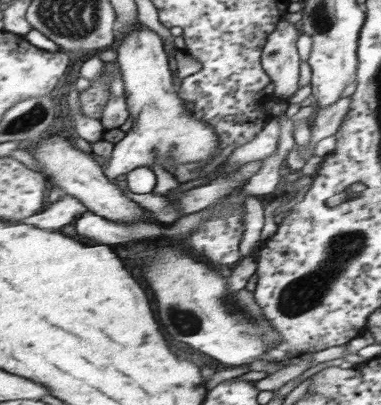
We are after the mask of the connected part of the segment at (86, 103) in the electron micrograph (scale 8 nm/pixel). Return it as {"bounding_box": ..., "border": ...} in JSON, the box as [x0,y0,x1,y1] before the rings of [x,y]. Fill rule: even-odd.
{"bounding_box":[79,61,123,120],"border":[[[118,61],[105,62],[105,70],[103,71],[105,71],[105,74],[103,74],[97,82],[90,82],[87,90],[79,94],[81,113],[91,120],[100,120],[105,104],[107,104],[107,100],[109,100],[109,96],[111,96],[109,84],[111,84],[115,72],[120,74],[120,76],[123,74],[123,70],[121,70]]]}

